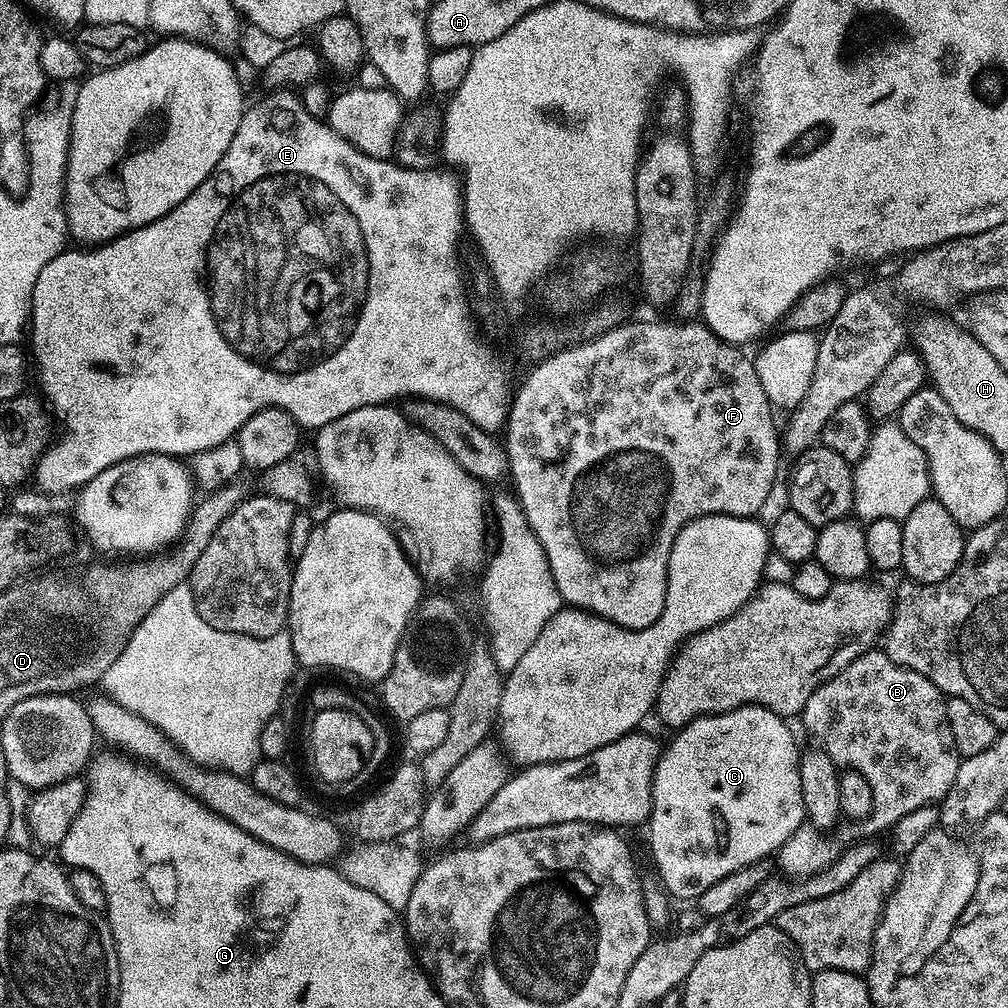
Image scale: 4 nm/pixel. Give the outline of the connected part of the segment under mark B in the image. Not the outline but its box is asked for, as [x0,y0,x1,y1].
[800,650,962,830]

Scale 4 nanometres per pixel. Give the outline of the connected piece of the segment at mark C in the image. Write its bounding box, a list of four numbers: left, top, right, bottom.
[646,704,806,902]

